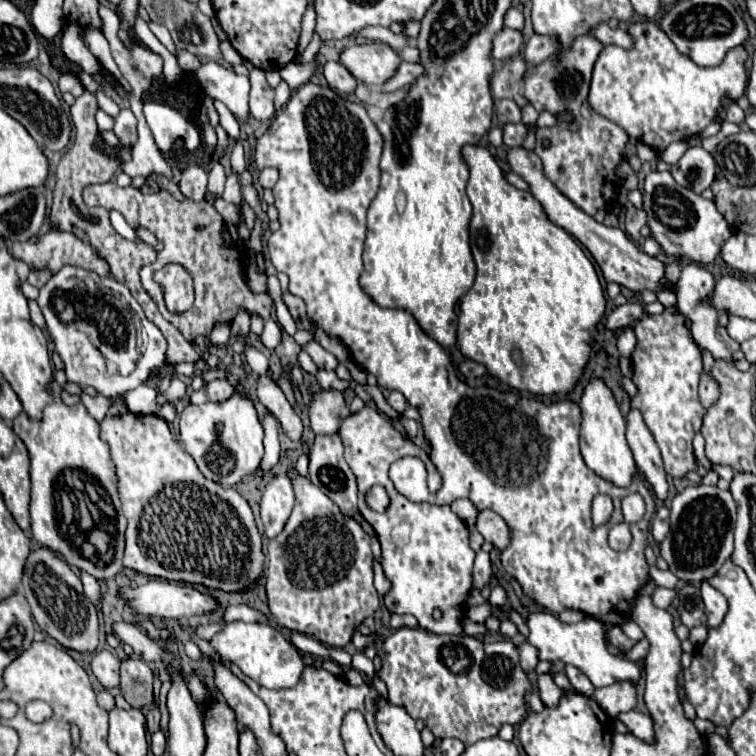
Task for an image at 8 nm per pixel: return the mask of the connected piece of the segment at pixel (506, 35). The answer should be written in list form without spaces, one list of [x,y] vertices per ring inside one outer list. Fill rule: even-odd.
[[[503,28],[493,40],[493,58],[505,60],[517,56],[521,46],[523,46],[523,34],[513,28]]]

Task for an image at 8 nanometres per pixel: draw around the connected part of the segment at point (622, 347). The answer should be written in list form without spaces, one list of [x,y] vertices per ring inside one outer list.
[[[625,328],[625,330],[621,332],[619,340],[617,340],[617,348],[619,348],[621,356],[627,356],[627,358],[629,358],[631,352],[633,352],[633,348],[635,348],[635,344],[637,344],[637,338],[635,338],[633,328]]]

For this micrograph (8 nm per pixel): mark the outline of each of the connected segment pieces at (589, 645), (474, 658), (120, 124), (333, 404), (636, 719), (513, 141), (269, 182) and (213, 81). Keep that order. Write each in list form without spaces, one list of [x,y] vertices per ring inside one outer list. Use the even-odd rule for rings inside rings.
[[[531,612],[527,618],[531,636],[527,638],[529,644],[533,644],[539,652],[539,660],[561,660],[565,664],[573,664],[577,666],[583,674],[587,674],[587,678],[591,680],[591,684],[595,688],[603,688],[603,686],[611,686],[615,682],[639,682],[641,676],[641,666],[633,660],[629,660],[627,656],[621,654],[611,654],[605,648],[603,642],[603,624],[595,618],[585,618],[577,624],[563,624],[557,616],[549,614],[549,612]]]
[[[399,628],[379,646],[381,670],[375,670],[389,688],[391,704],[403,706],[411,718],[423,720],[435,738],[459,738],[463,744],[473,744],[481,738],[497,736],[501,724],[519,724],[527,714],[525,690],[531,688],[527,674],[519,666],[519,654],[511,640],[485,644],[473,636],[439,636],[423,628]]]
[[[129,108],[121,110],[119,116],[115,118],[113,132],[119,136],[119,140],[125,146],[133,146],[137,142],[137,118],[135,118],[135,114]]]
[[[321,390],[315,394],[309,418],[311,418],[311,428],[319,436],[335,434],[341,426],[341,422],[349,416],[349,408],[345,404],[345,398],[337,390]]]
[[[631,710],[631,712],[619,714],[617,720],[625,722],[625,724],[629,726],[629,730],[631,730],[639,740],[643,740],[643,742],[647,742],[647,744],[653,744],[653,742],[655,742],[655,730],[653,730],[653,722],[651,722],[649,716]]]
[[[519,122],[519,124],[505,124],[503,126],[503,142],[509,146],[509,148],[515,148],[515,146],[521,146],[523,140],[525,140],[525,134],[527,134],[527,128]]]
[[[265,168],[263,172],[259,172],[259,178],[257,178],[257,184],[259,184],[259,188],[273,188],[275,186],[275,182],[277,182],[277,178],[279,178],[279,172],[277,172],[277,168]]]
[[[203,62],[195,70],[205,94],[221,100],[235,118],[249,120],[249,76],[239,76],[219,62]]]

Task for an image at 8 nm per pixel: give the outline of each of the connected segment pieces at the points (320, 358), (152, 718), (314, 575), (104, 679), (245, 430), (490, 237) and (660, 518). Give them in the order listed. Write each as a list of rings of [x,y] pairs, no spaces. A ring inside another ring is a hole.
[[[311,342],[311,344],[307,344],[307,346],[303,346],[307,352],[309,352],[309,356],[313,358],[313,362],[317,364],[317,368],[319,370],[335,370],[337,368],[337,360],[335,360],[335,356],[331,354],[331,352],[327,352],[327,350],[323,350],[317,342]]]
[[[153,704],[153,708],[149,708],[149,710],[147,710],[147,728],[149,728],[149,732],[159,730],[159,718],[161,718],[159,706],[157,706],[157,704]]]
[[[293,470],[293,488],[295,488],[295,510],[289,516],[283,532],[269,542],[269,564],[265,572],[265,588],[267,588],[267,600],[269,610],[273,614],[273,620],[289,628],[293,632],[311,636],[327,646],[343,648],[351,642],[351,636],[355,628],[367,618],[373,616],[379,608],[379,594],[373,586],[373,554],[369,546],[369,536],[363,532],[363,528],[349,516],[341,514],[341,510],[331,502],[329,496],[325,496],[311,480],[299,476]]]
[[[101,650],[93,654],[91,670],[95,678],[103,684],[103,688],[107,690],[119,688],[119,660],[109,650]]]
[[[235,386],[233,398],[219,404],[189,404],[179,416],[179,436],[185,450],[193,456],[201,474],[223,486],[239,484],[247,474],[259,468],[263,456],[263,428],[255,406],[245,398],[243,386]],[[213,450],[221,450],[213,454]]]
[[[465,146],[463,158],[471,170],[467,182],[467,196],[473,206],[469,234],[477,278],[457,306],[459,350],[465,358],[483,364],[489,374],[515,390],[525,390],[535,396],[565,396],[581,380],[589,364],[591,346],[599,334],[597,324],[605,314],[599,276],[579,242],[547,218],[543,206],[531,192],[517,190],[503,178],[501,168],[487,148]]]
[[[661,506],[651,522],[651,534],[653,534],[655,542],[661,542],[667,532],[669,532],[669,508]]]

